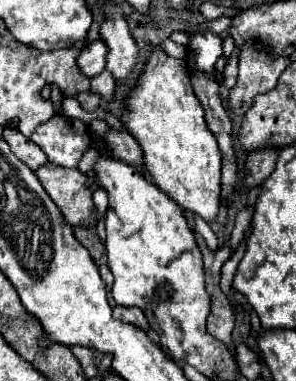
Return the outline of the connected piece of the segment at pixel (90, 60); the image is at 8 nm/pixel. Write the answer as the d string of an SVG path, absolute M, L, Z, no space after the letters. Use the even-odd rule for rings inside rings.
M103 39L89 43L89 47L85 47L77 57L77 65L87 77L99 75L105 69L105 63L107 63L107 45Z

